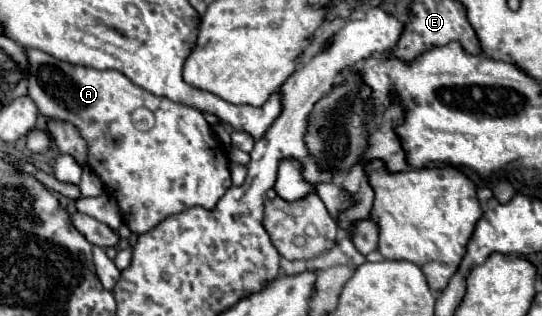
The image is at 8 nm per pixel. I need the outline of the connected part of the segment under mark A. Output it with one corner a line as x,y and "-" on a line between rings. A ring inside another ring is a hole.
27,49
27,57
31,65
29,97
35,101
39,115
45,119
59,117
59,121
75,121
75,125
79,125
79,133
83,133
87,145
91,145
91,157
87,157
87,163
103,181
105,191
121,207
123,219
131,231
139,235
147,233
155,229
159,221
189,207
213,209
219,197
223,197
223,193
233,185
227,149
213,133
201,111
179,105
167,97
157,97
137,87
115,69
99,71
93,67
73,65
37,49

